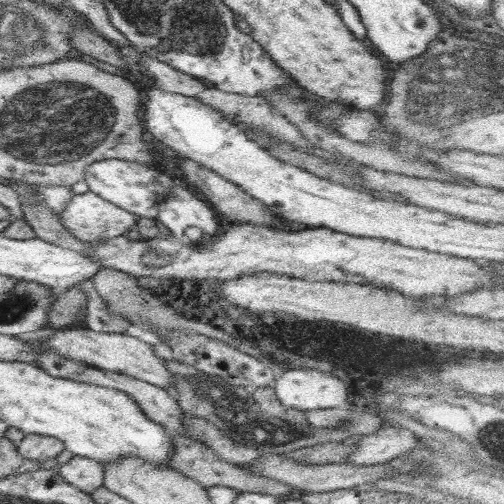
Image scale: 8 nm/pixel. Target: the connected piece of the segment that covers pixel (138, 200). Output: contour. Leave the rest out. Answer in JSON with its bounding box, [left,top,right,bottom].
[84,158,179,219]

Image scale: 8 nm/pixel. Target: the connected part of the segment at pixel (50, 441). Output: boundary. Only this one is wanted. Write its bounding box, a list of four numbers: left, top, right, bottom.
[16,434,65,462]

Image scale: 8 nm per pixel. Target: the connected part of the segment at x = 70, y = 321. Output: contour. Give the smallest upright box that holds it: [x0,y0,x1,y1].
[48,286,88,329]

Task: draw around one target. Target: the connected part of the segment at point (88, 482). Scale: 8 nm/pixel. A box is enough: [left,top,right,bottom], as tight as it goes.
[59,456,104,494]

